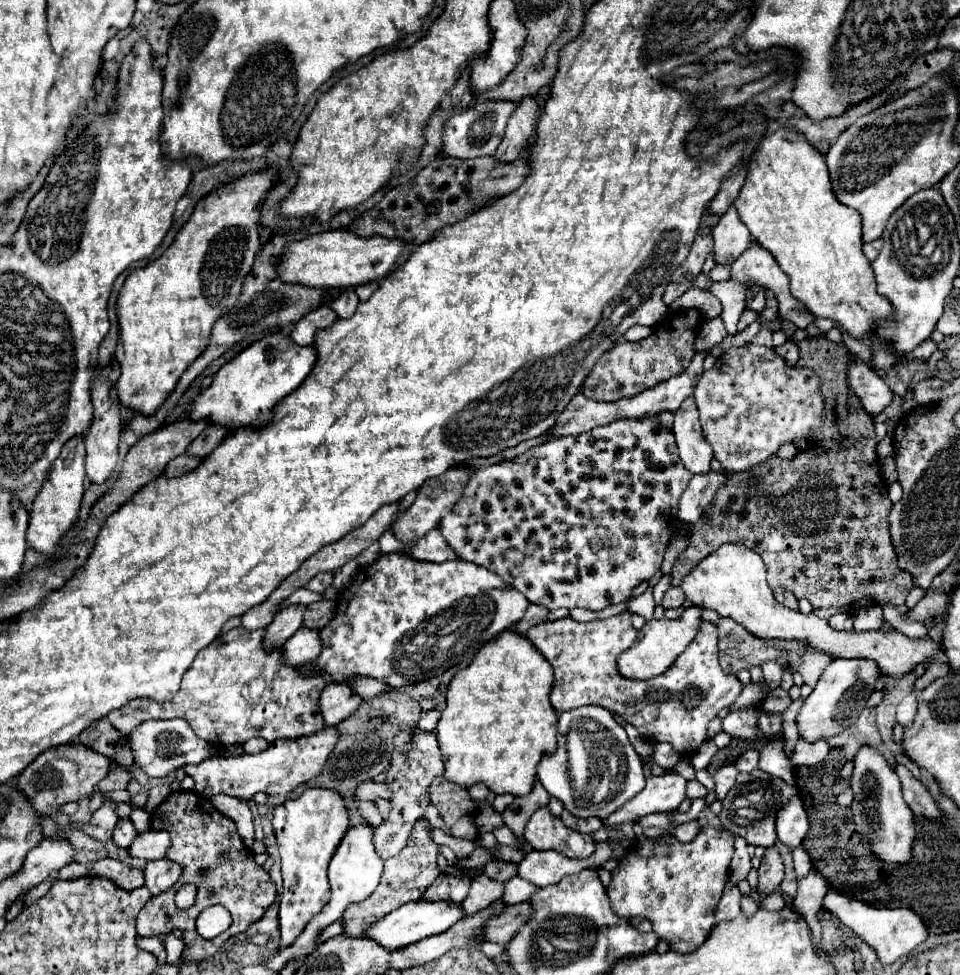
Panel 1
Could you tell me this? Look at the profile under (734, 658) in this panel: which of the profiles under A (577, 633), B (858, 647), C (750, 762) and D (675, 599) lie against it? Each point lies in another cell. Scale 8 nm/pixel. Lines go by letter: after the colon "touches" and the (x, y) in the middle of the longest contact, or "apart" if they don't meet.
A: touches (718, 655)
B: touches (767, 637)
C: apart
D: apart

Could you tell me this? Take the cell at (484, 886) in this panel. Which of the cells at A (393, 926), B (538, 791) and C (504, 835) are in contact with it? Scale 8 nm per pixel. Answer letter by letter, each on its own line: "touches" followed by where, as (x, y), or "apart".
A: touches (462, 909)
B: apart
C: apart

